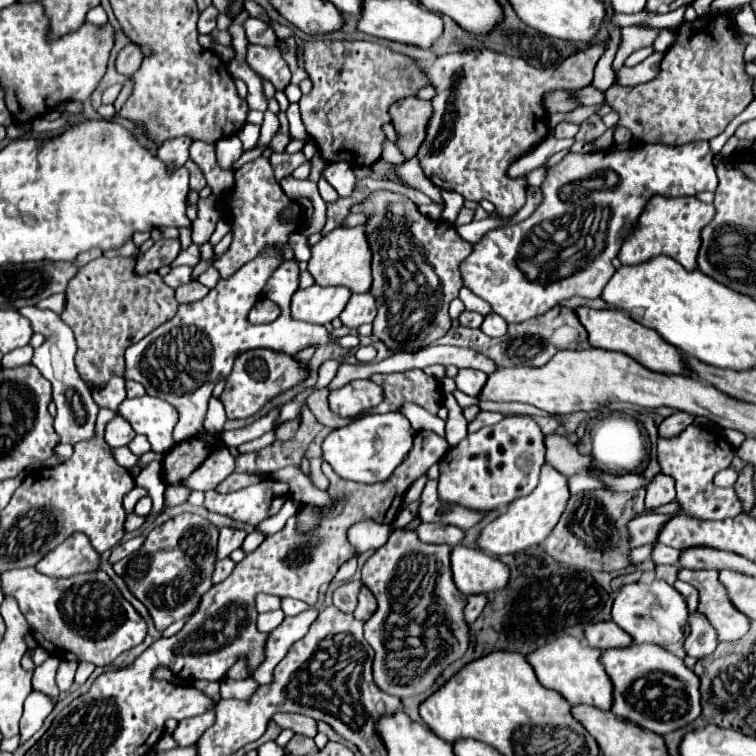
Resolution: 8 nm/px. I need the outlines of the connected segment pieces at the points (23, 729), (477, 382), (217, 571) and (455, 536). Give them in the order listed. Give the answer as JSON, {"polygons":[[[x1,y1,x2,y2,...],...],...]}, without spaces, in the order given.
{"polygons":[[[32,691,32,695,24,703,24,715,20,719,20,745,24,745,44,723,44,719,52,711,52,701,40,691]],[[460,369,454,381,456,381,456,385,458,385,458,389,462,393,466,393,470,397,478,397,480,391,482,391,482,387,484,387,484,383,486,383,486,379,488,379,488,375,480,373,480,371]],[[222,559,222,561,218,561,216,563,216,567,214,567,214,575,212,575,212,583,220,583,220,581,224,581,230,573,232,573,232,569,234,569,234,561,232,559]],[[420,523,416,529,418,537,424,543,446,543,450,547,458,545,464,539,464,531,454,525,442,525,442,523]]]}

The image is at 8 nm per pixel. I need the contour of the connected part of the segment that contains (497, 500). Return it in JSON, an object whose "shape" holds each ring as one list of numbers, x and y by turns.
{"shape":[[504,417,494,427,482,427,478,433,470,433,442,457,438,493,450,503,494,511,528,495,538,485,544,453,544,435,532,417]]}

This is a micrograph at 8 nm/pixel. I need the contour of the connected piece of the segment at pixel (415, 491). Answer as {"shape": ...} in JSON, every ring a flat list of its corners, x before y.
{"shape":[[426,474,416,480,404,494,403,503,408,504,418,500,427,481]]}

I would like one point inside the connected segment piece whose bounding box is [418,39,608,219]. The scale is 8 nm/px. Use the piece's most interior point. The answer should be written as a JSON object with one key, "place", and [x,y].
{"place":[487,111]}

